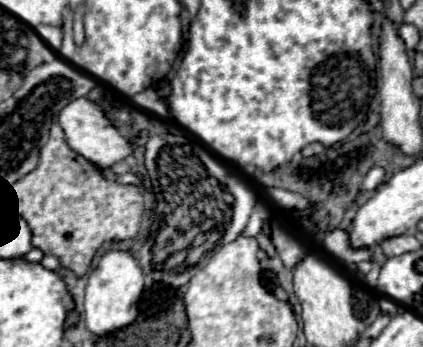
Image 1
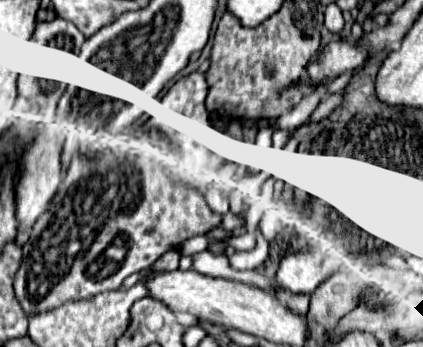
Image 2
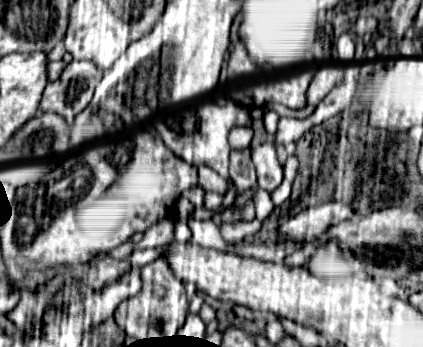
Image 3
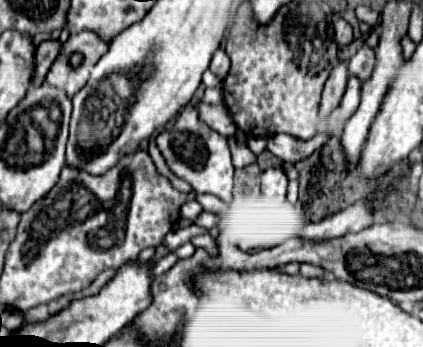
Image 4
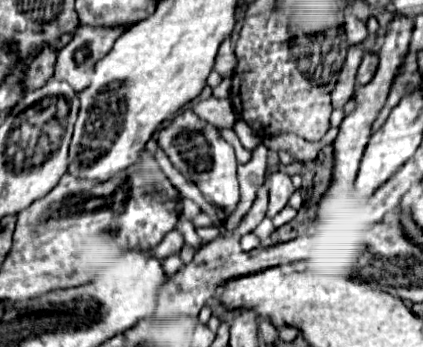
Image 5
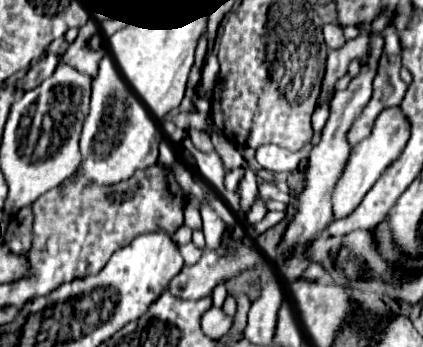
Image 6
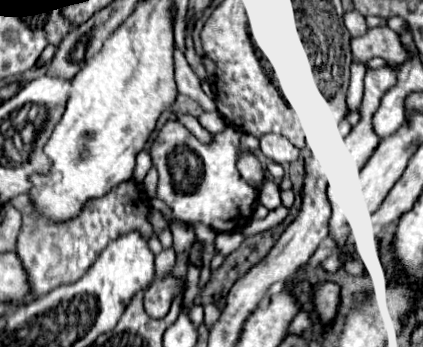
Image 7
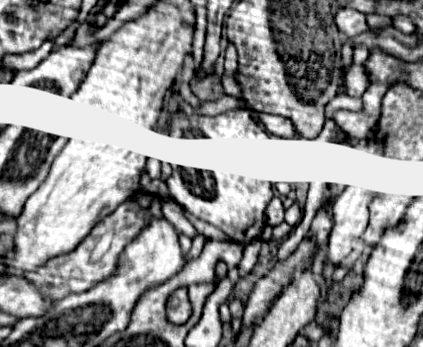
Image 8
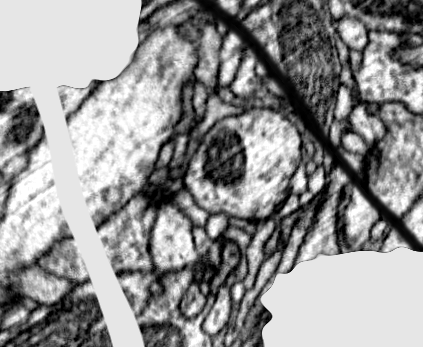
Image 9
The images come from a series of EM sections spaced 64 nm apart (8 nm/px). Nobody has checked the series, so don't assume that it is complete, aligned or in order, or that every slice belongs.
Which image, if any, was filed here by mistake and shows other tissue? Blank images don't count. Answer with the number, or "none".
1

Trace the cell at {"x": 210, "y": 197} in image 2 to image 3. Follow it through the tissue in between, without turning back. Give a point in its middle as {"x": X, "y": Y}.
{"x": 209, "y": 180}

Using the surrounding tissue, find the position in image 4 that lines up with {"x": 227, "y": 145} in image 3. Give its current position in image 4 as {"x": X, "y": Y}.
{"x": 231, "y": 169}

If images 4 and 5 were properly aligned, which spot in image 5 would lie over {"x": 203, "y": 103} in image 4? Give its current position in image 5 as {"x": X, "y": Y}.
{"x": 207, "y": 101}

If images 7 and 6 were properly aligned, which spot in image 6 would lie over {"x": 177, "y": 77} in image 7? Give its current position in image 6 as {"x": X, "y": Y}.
{"x": 186, "y": 78}

